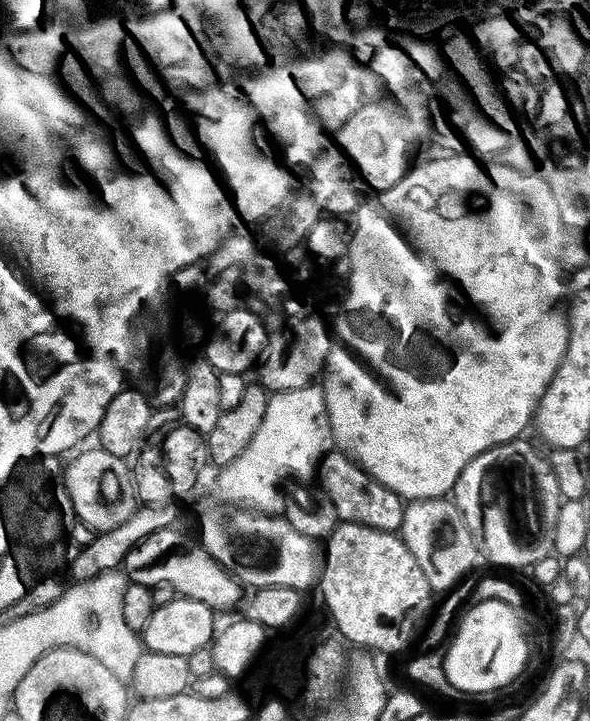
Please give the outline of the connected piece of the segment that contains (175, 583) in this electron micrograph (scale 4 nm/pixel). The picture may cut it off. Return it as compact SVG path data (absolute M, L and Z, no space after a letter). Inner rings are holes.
M174 526L153 533L148 539L133 547L123 558L120 566L131 583L151 588L160 585L170 586L177 595L204 602L215 612L228 610L240 600L240 581L217 564L208 551L199 544L194 544L193 539L191 542Z

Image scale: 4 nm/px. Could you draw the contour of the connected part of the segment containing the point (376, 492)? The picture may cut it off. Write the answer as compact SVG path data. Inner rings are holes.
M329 450L324 455L318 469L318 477L323 495L334 506L337 517L349 524L370 526L374 530L399 533L406 507L398 493L392 492L382 482L378 482L369 472L361 468L347 452Z

